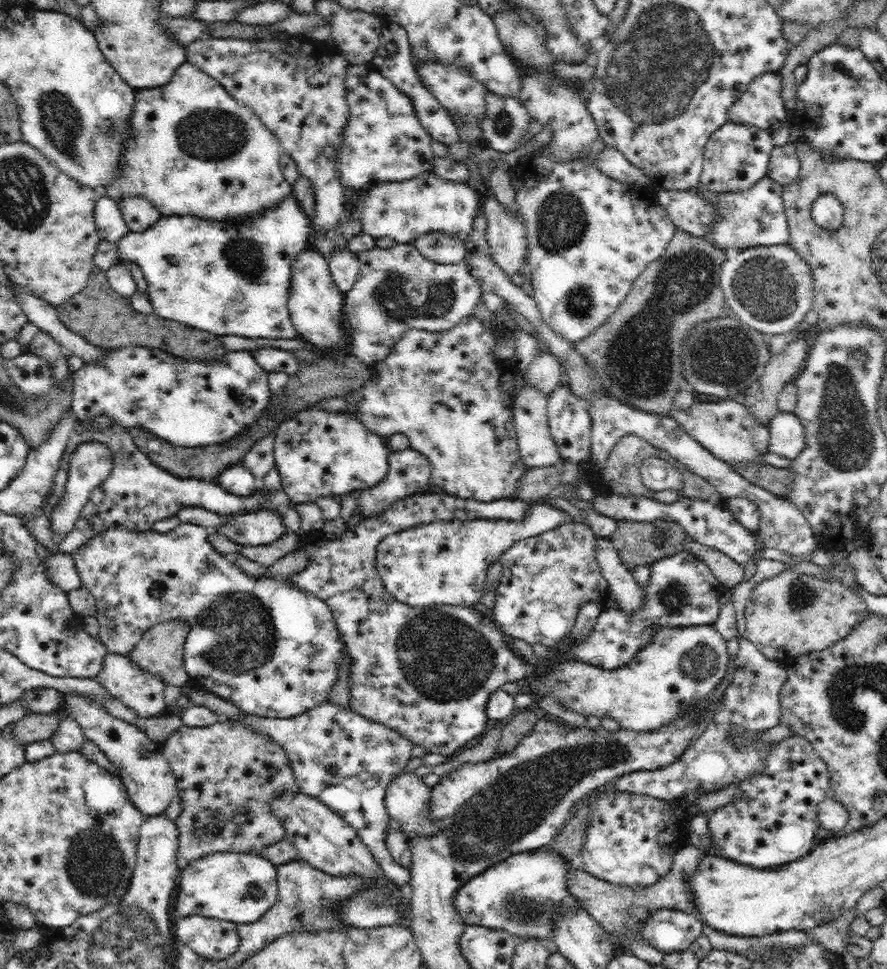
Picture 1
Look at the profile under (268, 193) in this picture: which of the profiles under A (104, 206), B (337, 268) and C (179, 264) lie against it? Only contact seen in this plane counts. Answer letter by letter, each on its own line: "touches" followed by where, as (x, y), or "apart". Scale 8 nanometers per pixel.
A: touches (110, 198)
B: apart
C: touches (226, 220)

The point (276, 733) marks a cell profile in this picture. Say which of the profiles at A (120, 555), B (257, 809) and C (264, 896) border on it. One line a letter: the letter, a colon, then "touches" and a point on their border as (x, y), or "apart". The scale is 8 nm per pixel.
A: touches (286, 717)
B: touches (275, 744)
C: apart

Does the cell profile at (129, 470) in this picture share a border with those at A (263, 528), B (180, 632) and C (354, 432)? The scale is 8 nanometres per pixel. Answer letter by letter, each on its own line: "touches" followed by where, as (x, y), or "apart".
A: touches (258, 509)
B: apart
C: touches (287, 495)

